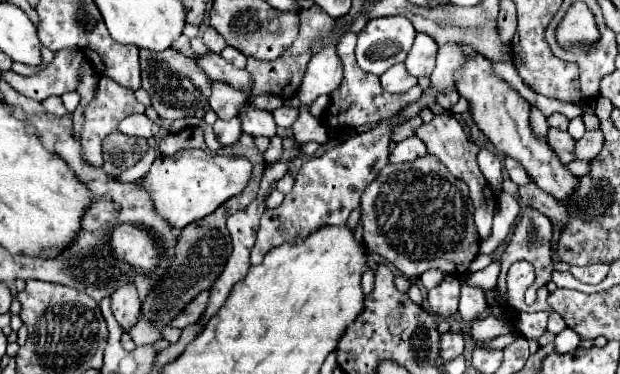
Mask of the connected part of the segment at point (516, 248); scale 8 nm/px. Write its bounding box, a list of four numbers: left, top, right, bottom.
[496,208,554,296]

